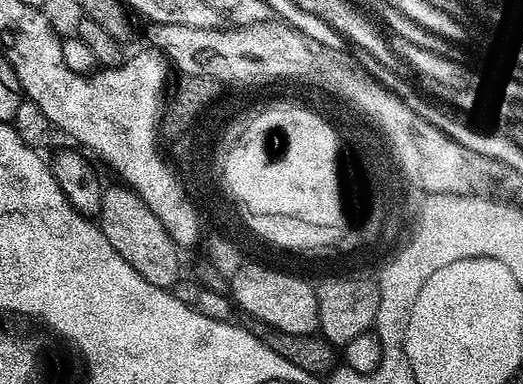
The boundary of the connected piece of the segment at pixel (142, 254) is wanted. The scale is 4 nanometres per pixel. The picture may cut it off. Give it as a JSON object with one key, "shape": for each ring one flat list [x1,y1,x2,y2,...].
{"shape":[[119,186,120,188,105,187,102,194,102,210,98,217,100,229,110,238,110,246,146,278,159,288,172,290,176,281,182,276,180,271,181,249,170,238,166,226,158,222,154,210,142,202,142,198,137,192,132,191,128,186]]}

